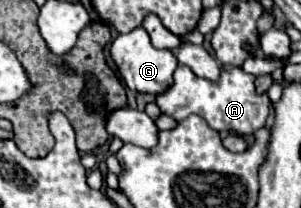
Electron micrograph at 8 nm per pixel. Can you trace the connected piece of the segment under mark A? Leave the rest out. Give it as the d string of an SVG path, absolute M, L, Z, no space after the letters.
M178 65L172 89L156 97L156 103L164 115L174 117L176 121L184 121L190 115L200 115L214 131L230 131L242 137L254 135L258 129L264 127L270 107L268 95L266 93L258 95L254 81L256 81L254 75L246 73L242 67L236 65L222 65L220 77L216 81L198 77L186 65Z

